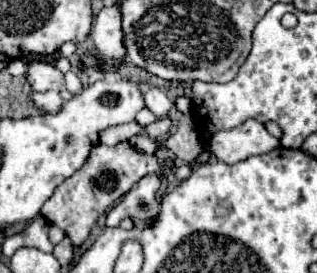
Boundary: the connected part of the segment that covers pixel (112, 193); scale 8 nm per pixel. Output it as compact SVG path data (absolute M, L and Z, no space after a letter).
M127 141L117 143L115 147L97 145L89 153L85 165L77 169L69 179L65 179L61 185L57 185L53 195L41 207L41 215L49 223L63 229L71 237L73 245L83 245L91 233L91 227L111 205L115 205L141 177L159 171L161 163L155 155L143 155L135 151Z

